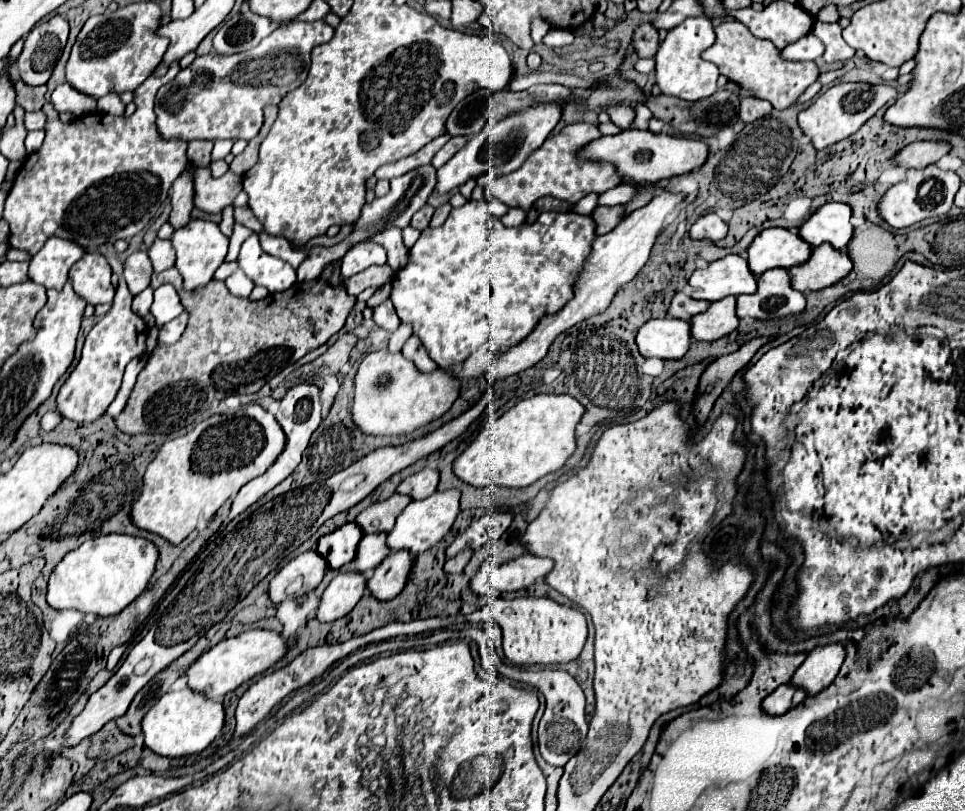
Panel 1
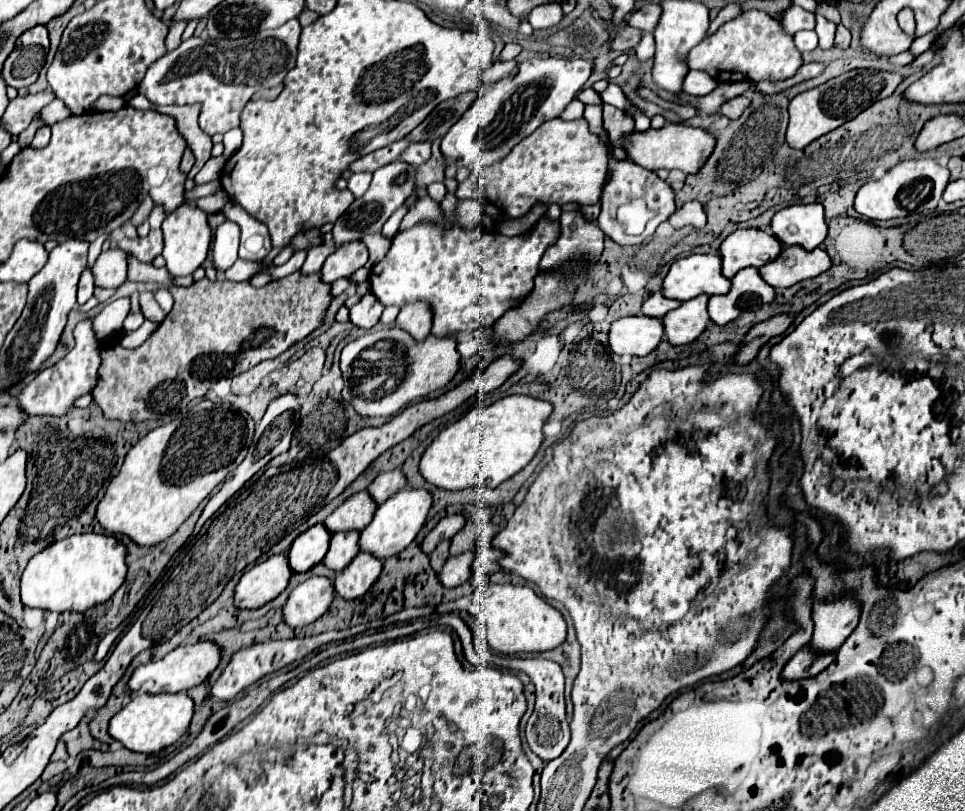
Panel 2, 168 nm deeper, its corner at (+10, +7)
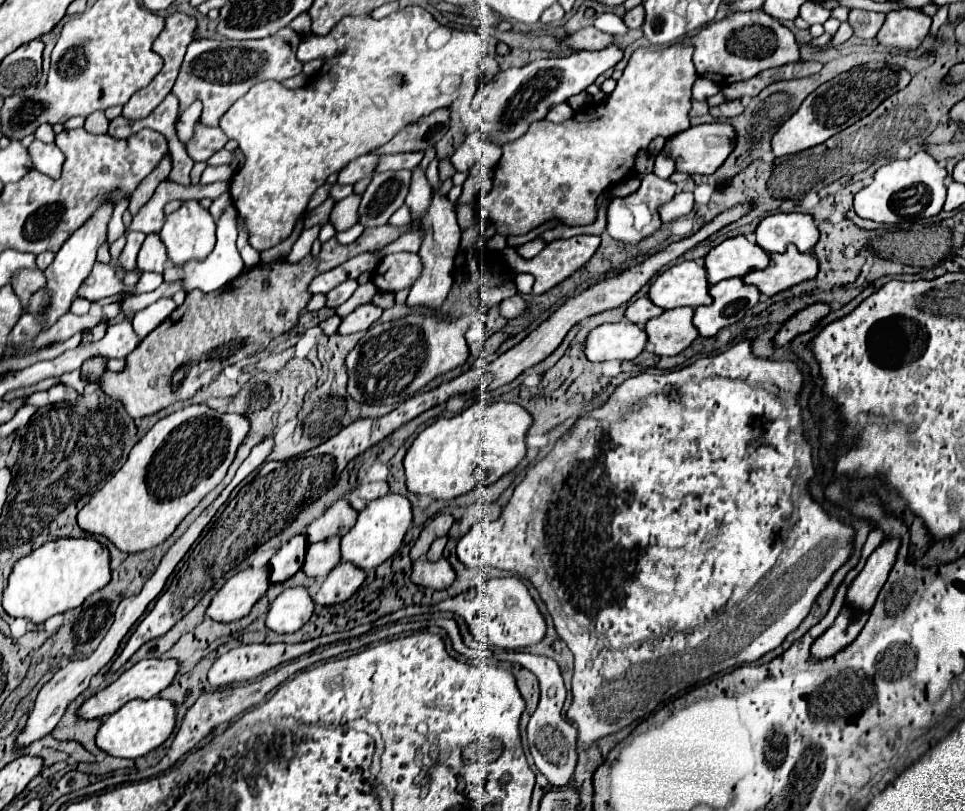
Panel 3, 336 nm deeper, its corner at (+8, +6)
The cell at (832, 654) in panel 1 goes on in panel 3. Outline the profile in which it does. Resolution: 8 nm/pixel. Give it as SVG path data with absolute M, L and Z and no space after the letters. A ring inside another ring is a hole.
M887 537L867 559L867 565L857 575L847 591L847 603L851 603L859 611L869 611L887 581L889 571L895 565L897 551L901 547L901 539Z

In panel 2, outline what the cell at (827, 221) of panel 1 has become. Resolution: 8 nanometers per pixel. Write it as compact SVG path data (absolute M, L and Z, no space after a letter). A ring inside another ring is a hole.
M795 204L779 210L771 222L773 234L785 244L799 244L813 250L827 238L829 226L825 220L823 204Z

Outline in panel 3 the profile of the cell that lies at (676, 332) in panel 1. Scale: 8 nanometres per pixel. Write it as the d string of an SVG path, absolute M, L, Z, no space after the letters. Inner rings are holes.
M605 323L587 335L585 357L589 361L631 361L645 349L645 345L647 335L635 323Z

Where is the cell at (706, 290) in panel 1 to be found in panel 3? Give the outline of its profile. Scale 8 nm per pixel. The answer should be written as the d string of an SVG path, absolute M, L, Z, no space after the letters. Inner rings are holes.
M681 261L661 273L649 287L647 297L661 309L709 305L709 283L705 267L697 261Z

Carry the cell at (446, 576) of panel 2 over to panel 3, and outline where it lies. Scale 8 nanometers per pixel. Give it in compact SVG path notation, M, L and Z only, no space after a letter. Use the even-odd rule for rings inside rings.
M439 559L435 563L429 561L413 561L411 567L411 583L429 589L447 589L455 579L455 571L447 559Z

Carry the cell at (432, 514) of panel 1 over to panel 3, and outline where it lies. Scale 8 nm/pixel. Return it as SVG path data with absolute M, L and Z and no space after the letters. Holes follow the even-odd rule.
M385 495L371 501L363 511L359 511L355 527L341 537L341 561L353 563L363 571L375 569L399 551L403 537L411 525L411 517L411 503L401 495Z

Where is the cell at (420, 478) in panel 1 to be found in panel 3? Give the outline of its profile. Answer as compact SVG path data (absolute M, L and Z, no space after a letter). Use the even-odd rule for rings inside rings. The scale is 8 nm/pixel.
M385 481L363 483L363 485L355 487L355 489L349 493L347 501L351 503L351 507L353 507L355 511L363 511L369 501L375 501L375 499L387 495L387 493L389 493L389 485L387 485Z

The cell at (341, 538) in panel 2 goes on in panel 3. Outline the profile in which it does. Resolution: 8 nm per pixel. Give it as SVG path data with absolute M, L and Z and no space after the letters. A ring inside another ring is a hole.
M331 537L307 547L307 559L301 571L307 577L325 577L339 563L339 537Z

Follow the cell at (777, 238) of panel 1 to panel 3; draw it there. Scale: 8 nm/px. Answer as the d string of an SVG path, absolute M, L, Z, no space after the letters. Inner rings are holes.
M743 235L725 239L721 245L713 247L705 255L707 279L711 285L731 277L743 277L751 269L765 269L767 265L769 265L769 253L757 247L755 243L747 241ZM717 275L731 275L731 277L717 277Z

